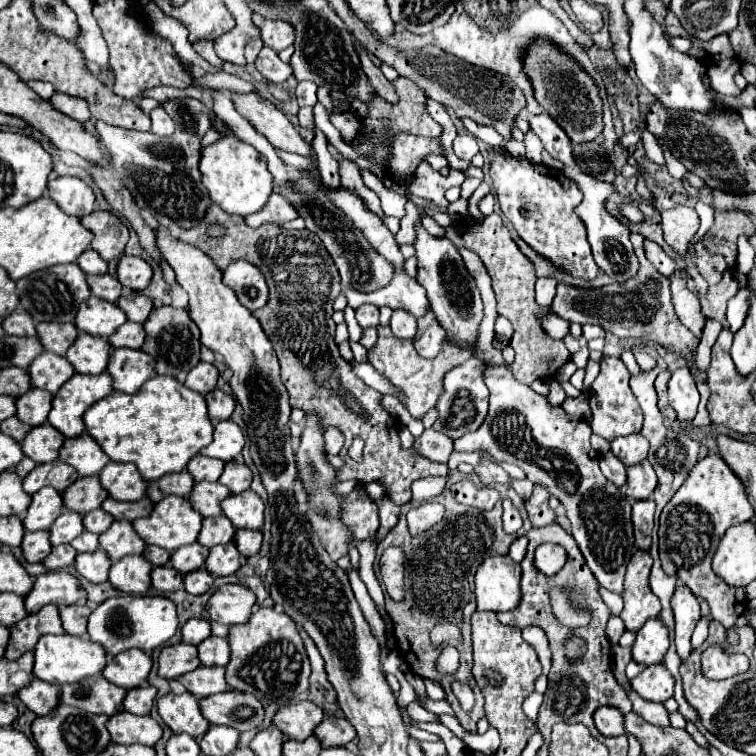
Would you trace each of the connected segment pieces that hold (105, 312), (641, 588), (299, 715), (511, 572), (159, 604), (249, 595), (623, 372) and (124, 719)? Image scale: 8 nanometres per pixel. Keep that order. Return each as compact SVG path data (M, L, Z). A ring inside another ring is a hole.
M90 297L80 305L74 323L78 331L108 339L126 321L128 319L120 307L98 297Z
M636 551L628 563L624 579L624 609L620 613L628 631L636 633L648 619L660 615L660 601L650 591L648 575L652 567L652 557L648 551Z
M310 701L284 705L274 715L274 727L278 727L288 739L304 741L312 735L314 727L324 719L324 713L320 707L316 707Z
M508 555L486 557L476 575L478 611L510 611L520 603L520 565Z
M142 595L112 597L100 603L88 619L90 639L100 643L110 655L118 655L132 647L138 647L150 655L158 645L164 645L176 633L176 629L178 629L176 605L168 597L142 597Z
M222 585L212 593L206 603L206 609L212 621L222 625L236 625L248 621L252 615L252 607L256 603L256 595L244 585Z
M602 357L600 373L590 385L590 409L592 409L592 431L604 437L606 441L632 435L642 429L642 411L634 393L628 387L628 379L630 373L618 357Z
M126 711L112 715L108 719L106 729L112 735L112 743L122 743L122 745L140 743L152 747L162 737L160 725L150 715L138 717Z

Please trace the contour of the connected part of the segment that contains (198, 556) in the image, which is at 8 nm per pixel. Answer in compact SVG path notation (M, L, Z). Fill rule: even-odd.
M192 543L192 545L186 545L184 549L176 549L170 557L170 563L178 573L186 575L190 571L200 569L206 557L208 557L208 549L202 547L200 543Z

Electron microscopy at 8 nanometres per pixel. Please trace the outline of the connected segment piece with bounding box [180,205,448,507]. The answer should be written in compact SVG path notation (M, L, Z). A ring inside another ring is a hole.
M210 205L204 221L200 221L196 229L184 231L180 241L204 251L218 269L226 269L232 259L246 259L260 267L266 277L270 297L268 303L262 309L252 311L252 315L260 321L280 359L282 381L290 393L290 405L302 409L304 413L316 413L324 431L328 427L342 431L346 441L340 451L344 465L336 473L340 481L352 479L360 485L378 481L382 483L386 495L400 507L412 499L410 487L416 479L448 475L446 463L430 461L414 449L404 451L400 447L398 423L382 409L382 395L358 379L352 373L352 365L340 357L338 345L334 343L336 323L332 321L332 303L342 291L340 275L332 257L314 233L308 233L306 229L284 229L280 225L262 225L252 229L244 223L244 217L228 215L220 207ZM212 223L224 225L226 237L208 237L204 229ZM354 437L362 437L366 443L362 463L354 463L348 457L348 447Z

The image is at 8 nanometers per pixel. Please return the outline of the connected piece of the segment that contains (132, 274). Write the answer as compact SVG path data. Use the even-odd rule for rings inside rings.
M124 255L118 263L116 269L116 277L118 281L132 289L132 291L142 291L150 285L152 279L152 267L142 259L142 257L128 257Z

